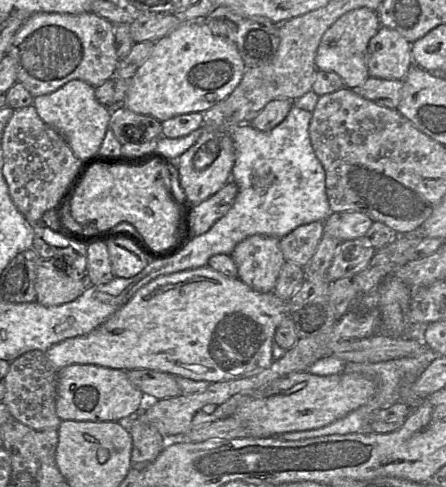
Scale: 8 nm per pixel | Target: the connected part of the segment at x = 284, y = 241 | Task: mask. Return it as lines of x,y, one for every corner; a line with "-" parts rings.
324,222
301,225
280,239
279,246
286,262
305,267
316,252
324,233

